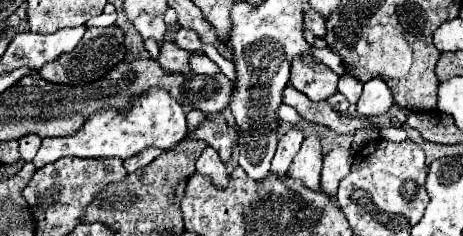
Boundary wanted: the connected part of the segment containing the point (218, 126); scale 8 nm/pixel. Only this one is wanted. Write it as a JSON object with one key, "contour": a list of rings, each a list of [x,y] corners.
{"contour":[[[224,115],[206,117],[194,131],[196,139],[206,141],[210,147],[214,147],[224,163],[232,159],[232,149],[238,145],[238,133],[234,127],[226,123]]]}

